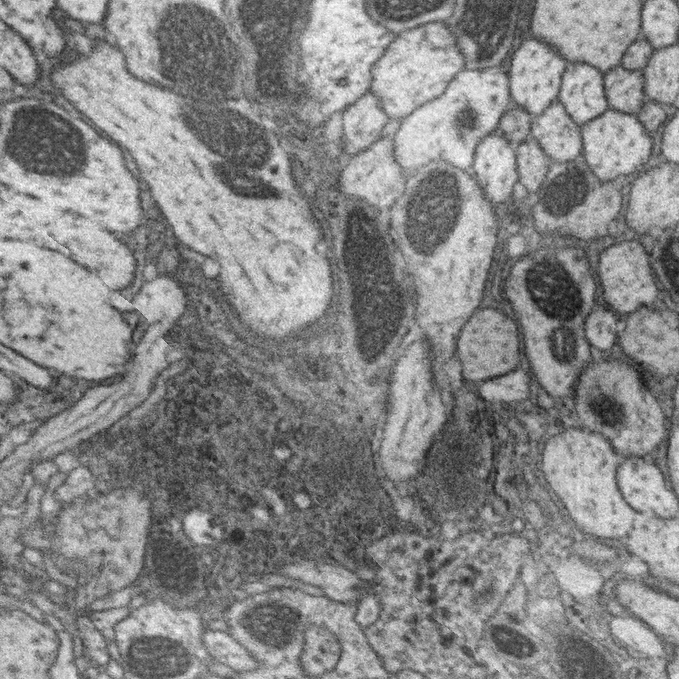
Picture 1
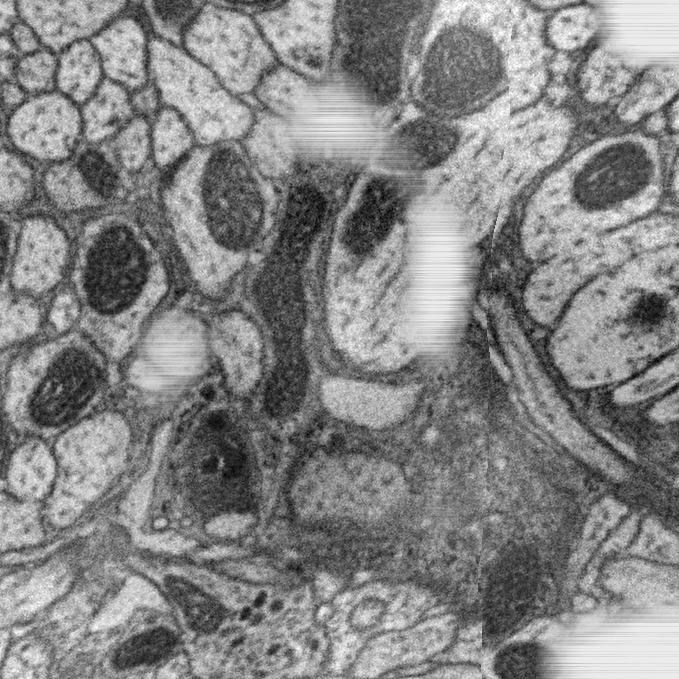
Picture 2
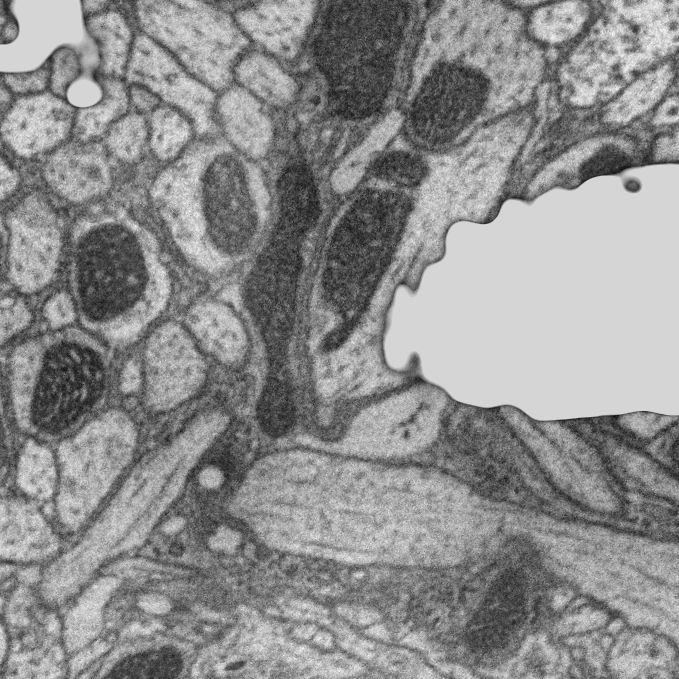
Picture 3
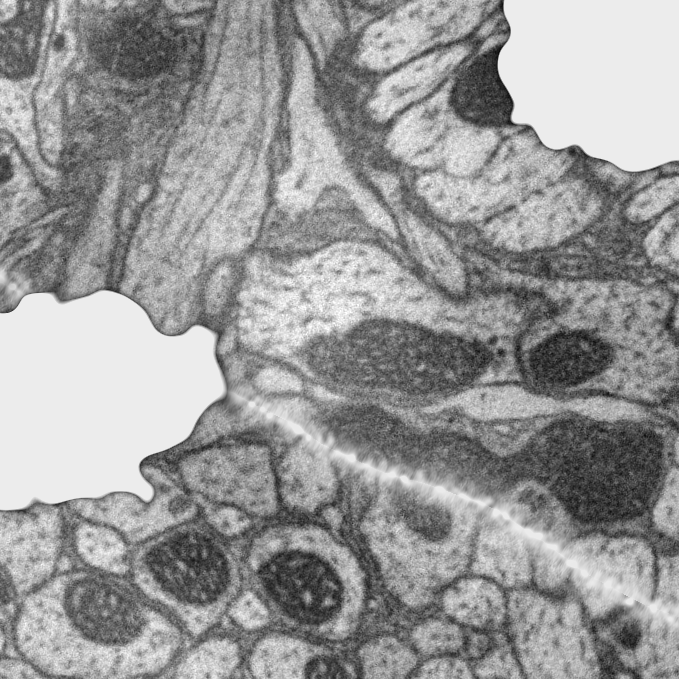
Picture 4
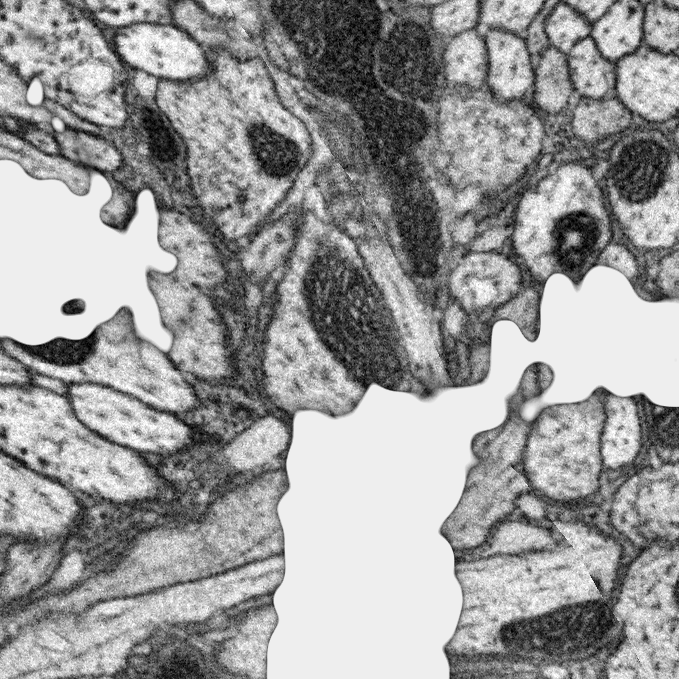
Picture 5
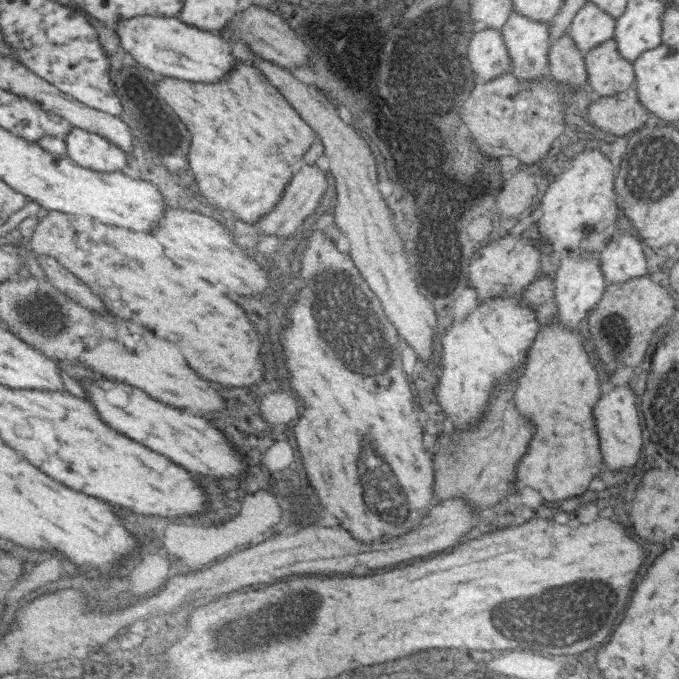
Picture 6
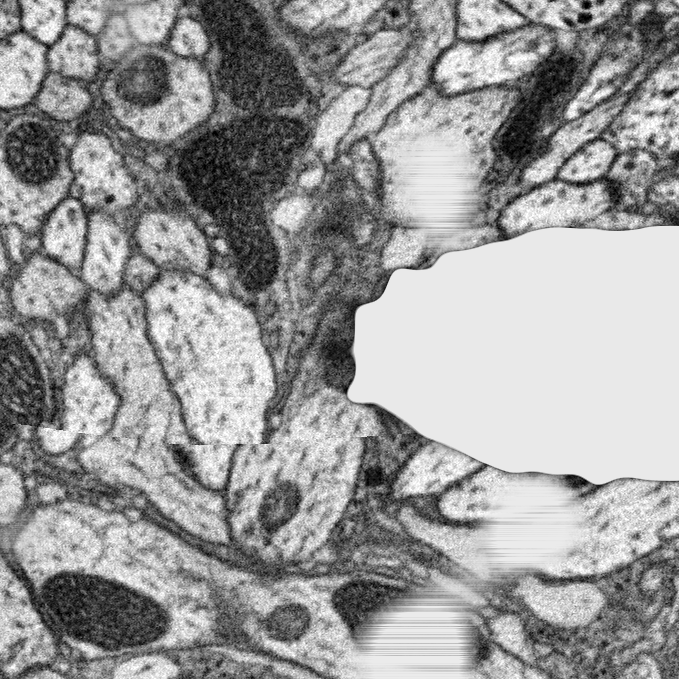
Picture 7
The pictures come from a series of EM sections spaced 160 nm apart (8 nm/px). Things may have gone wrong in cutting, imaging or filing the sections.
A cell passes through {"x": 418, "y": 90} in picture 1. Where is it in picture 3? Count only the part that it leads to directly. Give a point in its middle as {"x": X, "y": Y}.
{"x": 203, "y": 39}

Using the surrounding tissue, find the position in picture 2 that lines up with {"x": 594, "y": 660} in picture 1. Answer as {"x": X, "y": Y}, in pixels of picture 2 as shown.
{"x": 74, "y": 656}

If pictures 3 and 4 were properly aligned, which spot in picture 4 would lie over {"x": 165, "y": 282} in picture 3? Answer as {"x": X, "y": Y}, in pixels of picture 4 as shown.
{"x": 314, "y": 522}

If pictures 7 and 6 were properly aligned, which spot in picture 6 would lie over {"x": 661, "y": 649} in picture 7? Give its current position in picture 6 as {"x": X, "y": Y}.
{"x": 5, "y": 649}

